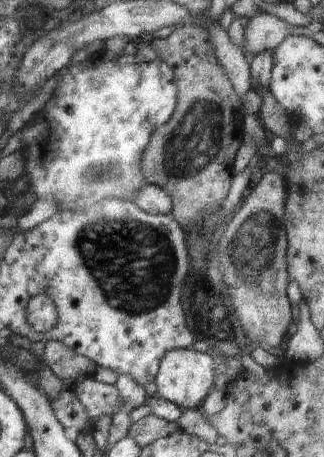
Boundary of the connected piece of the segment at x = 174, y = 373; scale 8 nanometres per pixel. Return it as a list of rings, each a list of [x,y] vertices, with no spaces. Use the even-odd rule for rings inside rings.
[[[173,349],[164,358],[157,373],[155,383],[157,384],[156,395],[172,402],[181,408],[197,407],[209,393],[211,385],[215,381],[213,375],[213,361],[209,355],[203,355],[199,351],[185,351],[185,349]]]

